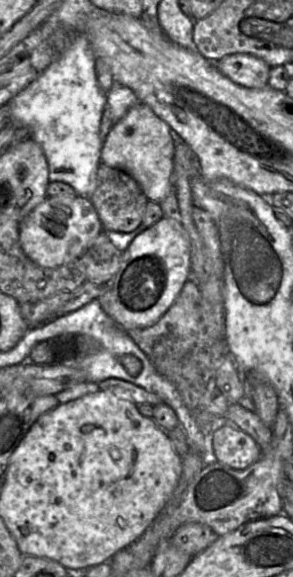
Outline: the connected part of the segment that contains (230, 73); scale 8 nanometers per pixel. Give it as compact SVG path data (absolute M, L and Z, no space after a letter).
M234 53L215 62L217 68L234 83L246 88L267 85L271 67L262 59L247 53Z

